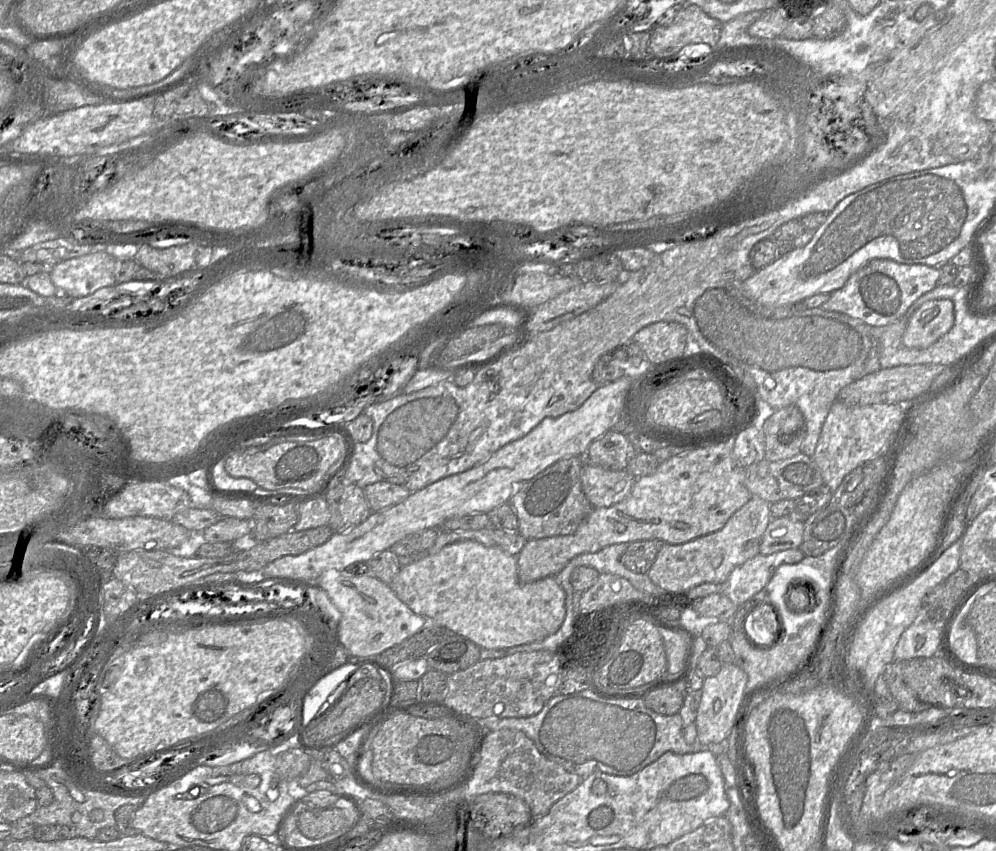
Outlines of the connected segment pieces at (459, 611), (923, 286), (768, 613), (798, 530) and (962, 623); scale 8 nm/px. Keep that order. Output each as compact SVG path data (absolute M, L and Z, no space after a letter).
M474 541L447 545L435 555L401 567L390 586L427 622L436 622L485 649L541 641L555 634L566 616L566 593L555 577L521 583L517 556Z
M875 259L875 260L872 260L869 263L867 263L865 266L861 267L855 273L853 273L848 278L845 285L842 288L840 288L839 290L836 290L833 293L831 293L829 300L826 303L824 303L821 307L825 310L828 310L828 311L839 312L842 314L846 314L852 318L856 318L856 319L861 320L862 322L864 322L865 324L867 324L871 327L887 326L887 325L890 325L890 324L895 323L898 320L900 320L905 315L905 313L908 311L909 307L919 297L921 297L923 294L933 290L938 285L939 275L940 275L940 269L937 267L931 267L931 266L927 266L927 265L923 265L923 264L907 265L907 264L897 263L897 262L895 262L893 260L889 260L889 259Z
M761 604L747 616L745 630L749 636L746 640L754 645L769 645L776 638L776 621L774 606Z
M788 517L773 518L768 524L760 544L760 554L770 555L787 549L799 548L803 541L804 522Z
M963 606L952 622L947 640L948 652L964 664L978 662L977 642L968 624L969 606Z

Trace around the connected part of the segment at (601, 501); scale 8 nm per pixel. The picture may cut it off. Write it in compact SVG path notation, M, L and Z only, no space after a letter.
M585 463L580 473L583 491L594 508L611 507L631 492L635 478L627 470L610 470Z

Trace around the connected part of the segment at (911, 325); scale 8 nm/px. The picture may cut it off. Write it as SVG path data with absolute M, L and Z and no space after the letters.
M951 300L927 301L908 318L902 343L908 348L928 348L953 325L954 305Z

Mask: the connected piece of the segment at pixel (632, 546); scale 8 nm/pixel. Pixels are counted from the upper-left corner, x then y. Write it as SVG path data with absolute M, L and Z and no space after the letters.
M659 539L629 543L627 550L621 556L621 563L632 572L647 573L664 544Z

